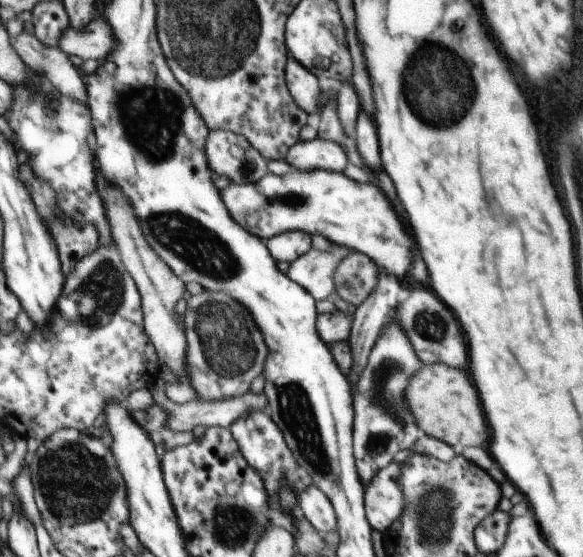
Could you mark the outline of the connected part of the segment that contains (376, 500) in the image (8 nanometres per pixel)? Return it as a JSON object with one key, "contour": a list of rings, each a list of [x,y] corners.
{"contour":[[[389,462],[364,486],[365,517],[372,530],[383,532],[399,517],[403,498],[398,486],[400,465]]]}

